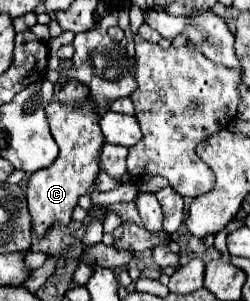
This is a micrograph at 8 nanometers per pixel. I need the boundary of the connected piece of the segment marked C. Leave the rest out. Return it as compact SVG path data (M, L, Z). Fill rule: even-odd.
M51 102L45 108L51 134L59 144L59 156L47 168L41 168L31 174L27 180L27 206L31 214L31 228L37 238L45 238L53 224L67 226L71 222L71 212L77 206L81 194L89 192L97 178L99 152L103 148L103 132L99 128L97 116L93 116L93 104L83 104L81 108L69 108L61 102Z

